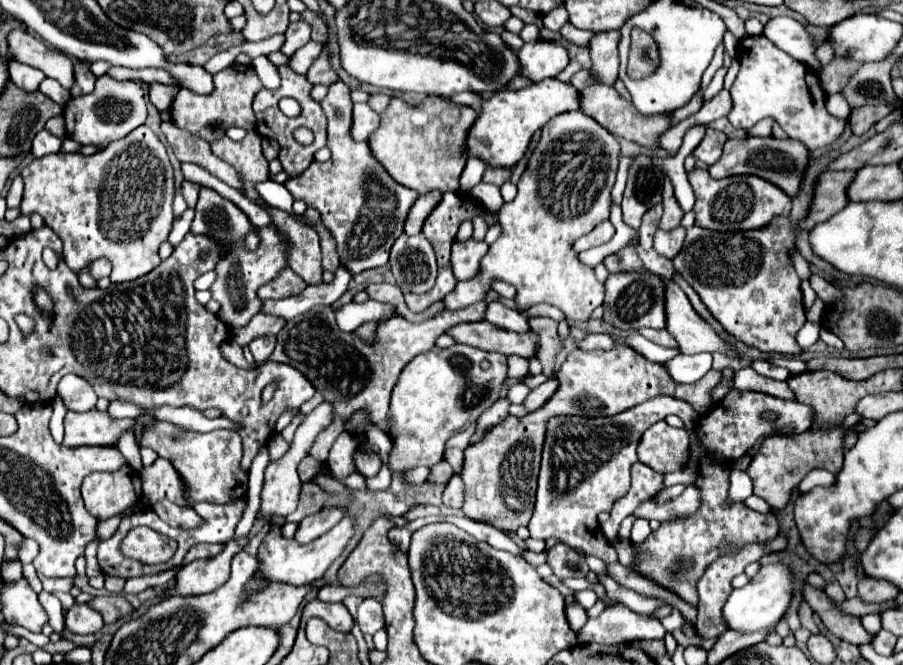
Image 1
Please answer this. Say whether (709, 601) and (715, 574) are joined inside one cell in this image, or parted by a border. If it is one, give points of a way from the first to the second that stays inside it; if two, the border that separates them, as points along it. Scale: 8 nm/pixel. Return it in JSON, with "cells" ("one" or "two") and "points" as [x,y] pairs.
{"cells":"one","points":[[716,587]]}

